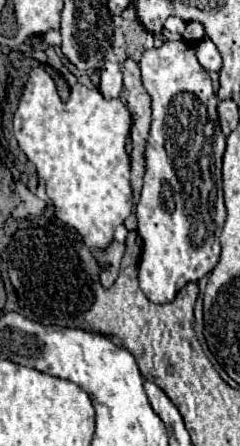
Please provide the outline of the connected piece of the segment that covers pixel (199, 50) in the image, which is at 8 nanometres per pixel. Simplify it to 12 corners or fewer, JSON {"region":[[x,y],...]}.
{"region":[[208,37],[196,45],[200,65],[206,71],[222,69],[216,45]]}

